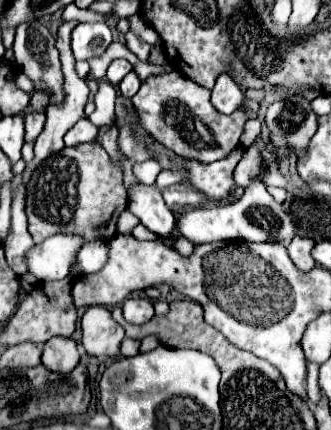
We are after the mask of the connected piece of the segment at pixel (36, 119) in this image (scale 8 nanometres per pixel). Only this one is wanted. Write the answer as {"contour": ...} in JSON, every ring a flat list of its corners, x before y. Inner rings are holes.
{"contour":[[27,112,23,118,25,118,25,140,33,142,43,130,45,114,41,114,41,112]]}

